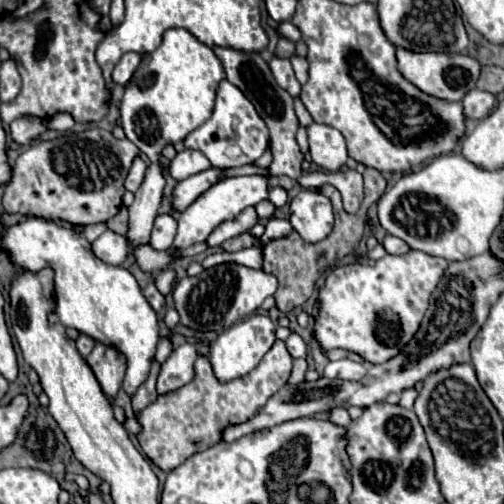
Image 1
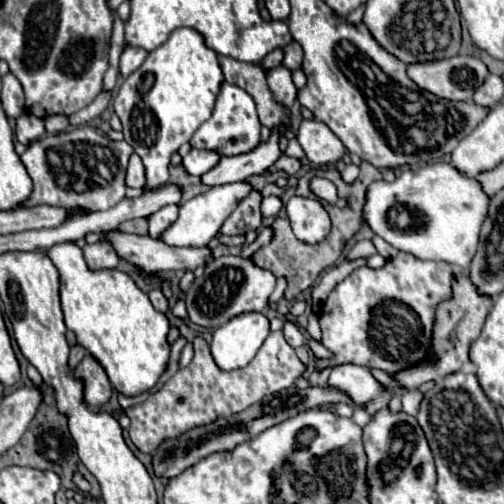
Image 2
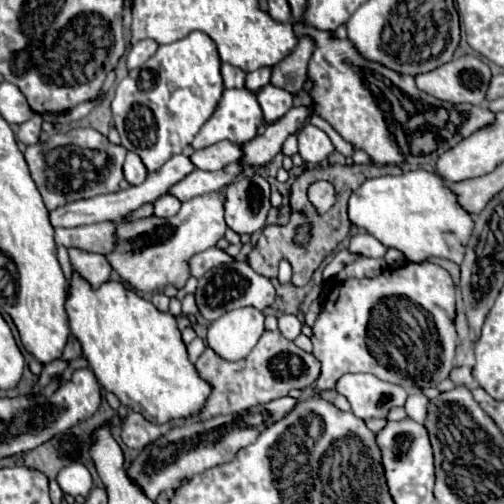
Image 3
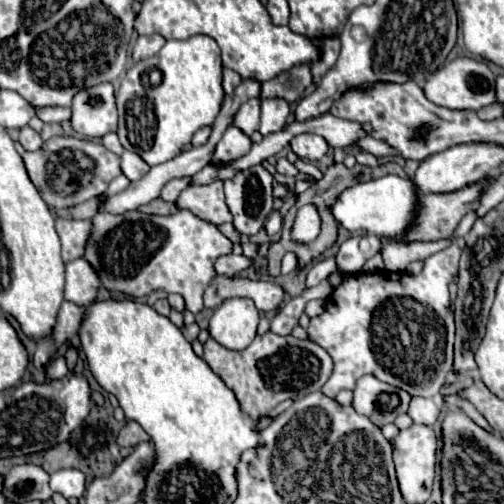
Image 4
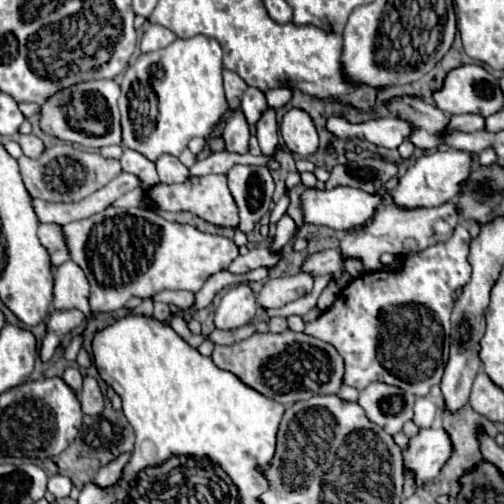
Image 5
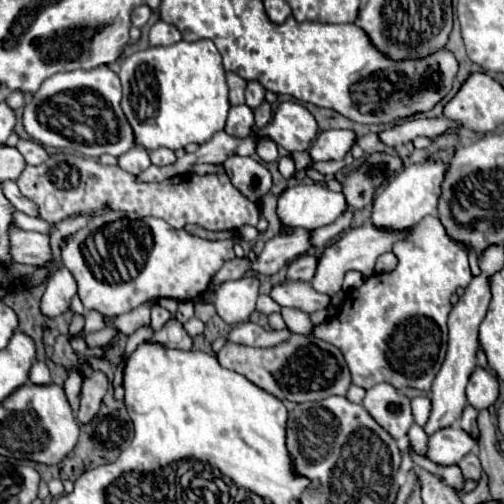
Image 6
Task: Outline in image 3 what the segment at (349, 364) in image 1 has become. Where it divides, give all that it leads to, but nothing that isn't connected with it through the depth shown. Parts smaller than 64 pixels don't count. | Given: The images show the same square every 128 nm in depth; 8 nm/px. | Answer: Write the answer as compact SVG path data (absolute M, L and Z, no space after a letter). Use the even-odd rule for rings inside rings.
M346 374L336 390L348 398L352 412L362 420L386 418L392 408L404 406L408 398L402 386L388 384L372 374Z

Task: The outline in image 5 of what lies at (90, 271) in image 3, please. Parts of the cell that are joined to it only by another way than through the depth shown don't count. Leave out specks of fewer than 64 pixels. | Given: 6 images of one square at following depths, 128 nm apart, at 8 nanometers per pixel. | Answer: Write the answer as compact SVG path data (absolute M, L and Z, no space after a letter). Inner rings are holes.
M68 260L56 268L54 290L52 290L52 296L54 296L52 306L56 310L78 308L84 314L88 314L90 312L88 292L90 292L90 284L88 284L88 280L78 264Z

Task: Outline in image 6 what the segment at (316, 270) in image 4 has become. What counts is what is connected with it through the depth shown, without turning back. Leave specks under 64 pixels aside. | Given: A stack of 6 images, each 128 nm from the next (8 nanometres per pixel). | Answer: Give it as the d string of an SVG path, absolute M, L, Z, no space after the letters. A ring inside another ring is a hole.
M284 282L280 286L274 286L270 296L280 306L298 308L306 314L326 310L332 304L332 298L328 294L316 292L308 282Z

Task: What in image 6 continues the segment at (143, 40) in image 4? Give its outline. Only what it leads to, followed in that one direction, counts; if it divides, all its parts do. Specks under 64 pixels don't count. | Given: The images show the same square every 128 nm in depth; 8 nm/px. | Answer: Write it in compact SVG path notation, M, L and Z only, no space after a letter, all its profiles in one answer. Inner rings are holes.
M158 20L150 28L150 46L168 46L168 44L176 44L180 40L182 40L182 36L180 36L178 28L172 24Z

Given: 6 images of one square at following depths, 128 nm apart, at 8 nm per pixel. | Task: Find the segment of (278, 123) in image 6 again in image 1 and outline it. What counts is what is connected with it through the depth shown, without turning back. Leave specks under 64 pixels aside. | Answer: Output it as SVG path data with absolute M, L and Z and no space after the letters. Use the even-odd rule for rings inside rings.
M312 122L306 130L308 130L312 162L316 162L318 166L322 166L328 172L340 170L348 160L344 136L336 128L318 124L318 122Z

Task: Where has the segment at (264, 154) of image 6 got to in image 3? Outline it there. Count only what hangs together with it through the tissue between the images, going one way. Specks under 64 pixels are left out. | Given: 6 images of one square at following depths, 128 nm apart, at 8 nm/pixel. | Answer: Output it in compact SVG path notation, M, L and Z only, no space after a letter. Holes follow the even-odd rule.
M268 84L258 92L258 102L264 112L264 122L272 124L292 108L292 94Z

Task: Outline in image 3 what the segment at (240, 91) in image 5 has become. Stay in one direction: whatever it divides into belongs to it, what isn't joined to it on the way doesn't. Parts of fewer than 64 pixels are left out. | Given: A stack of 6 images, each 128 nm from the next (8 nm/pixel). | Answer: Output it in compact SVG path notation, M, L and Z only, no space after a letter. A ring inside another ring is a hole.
M222 64L222 76L224 76L224 86L226 88L242 88L246 74L240 68L234 68L230 64Z

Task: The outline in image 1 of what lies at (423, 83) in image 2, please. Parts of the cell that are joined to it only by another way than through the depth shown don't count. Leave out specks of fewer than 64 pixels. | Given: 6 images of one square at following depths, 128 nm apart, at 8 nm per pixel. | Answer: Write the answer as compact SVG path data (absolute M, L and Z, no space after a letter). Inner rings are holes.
M396 50L398 56L398 70L400 74L410 80L416 88L422 92L442 98L442 100L462 100L478 82L480 76L480 64L464 54L444 54L444 52L428 52L428 54L416 54L408 50Z

